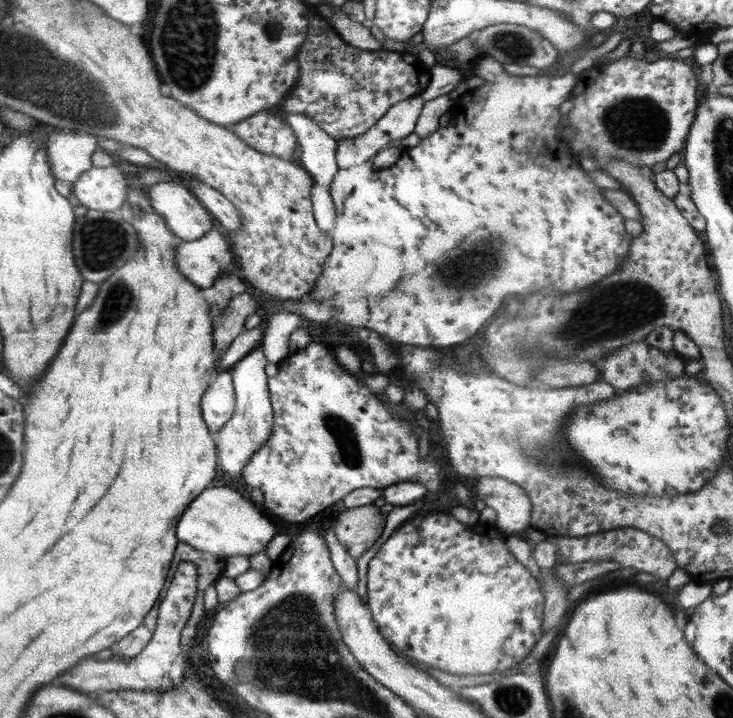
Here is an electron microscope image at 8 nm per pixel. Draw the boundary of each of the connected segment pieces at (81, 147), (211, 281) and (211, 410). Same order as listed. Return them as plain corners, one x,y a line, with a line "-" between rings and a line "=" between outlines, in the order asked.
52,128
48,132
46,152
49,163
52,166
52,175
56,181
75,183
80,176
93,168
92,155
98,148
99,138
94,135
86,136
87,133
78,134
76,132
66,132
=
219,225
198,240
177,239
175,245
178,270
198,288
214,286
223,272
239,272
231,244
=
229,370
214,375
202,395
201,411
212,435
232,418
235,411
235,388

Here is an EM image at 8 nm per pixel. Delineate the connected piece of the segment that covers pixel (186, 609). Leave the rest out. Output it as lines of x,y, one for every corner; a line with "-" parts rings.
182,561
170,582
170,587
163,592
158,603
157,625
155,634
146,644
142,652
132,659
116,660
111,658
108,662
86,659
65,670
56,678
54,684
60,684
90,694
104,691
155,691
162,689
169,691
175,689
185,677
188,666
194,667
190,657
182,653
182,630
192,618
196,603
196,586
198,571
194,563

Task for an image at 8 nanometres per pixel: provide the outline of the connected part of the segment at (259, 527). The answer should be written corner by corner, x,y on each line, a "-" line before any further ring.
226,486
205,488
180,516
176,524
176,537
179,542
190,547
217,556
246,556
252,558
258,552
266,552
267,545
277,535
275,520
266,517
261,507
249,499
240,496
236,490

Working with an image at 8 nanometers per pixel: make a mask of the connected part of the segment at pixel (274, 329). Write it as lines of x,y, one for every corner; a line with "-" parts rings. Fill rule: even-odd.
276,305
276,312
268,318
262,340
262,350
272,364
282,362
290,353
288,340
294,330
302,327
309,332
310,321
-
285,309
285,310
284,310

